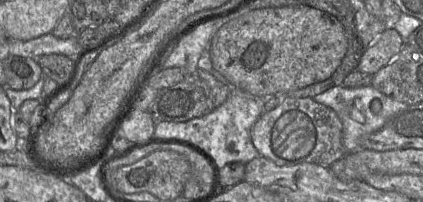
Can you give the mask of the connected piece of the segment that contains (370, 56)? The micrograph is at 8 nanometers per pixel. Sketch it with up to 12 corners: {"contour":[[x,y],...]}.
{"contour":[[388,26],[371,45],[361,46],[358,70],[374,75],[404,43]]}

